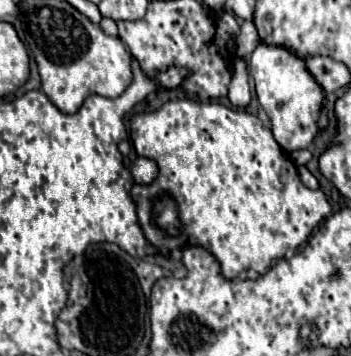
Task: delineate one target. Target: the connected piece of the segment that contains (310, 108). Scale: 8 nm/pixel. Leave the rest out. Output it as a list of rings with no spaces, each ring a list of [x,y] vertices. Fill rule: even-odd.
[[[261,42],[249,58],[249,74],[253,76],[259,104],[263,106],[263,110],[267,112],[271,120],[271,132],[277,144],[285,152],[309,148],[319,130],[317,118],[319,118],[319,110],[325,96],[321,86],[315,82],[315,78],[307,70],[305,60],[299,58],[289,48]]]

